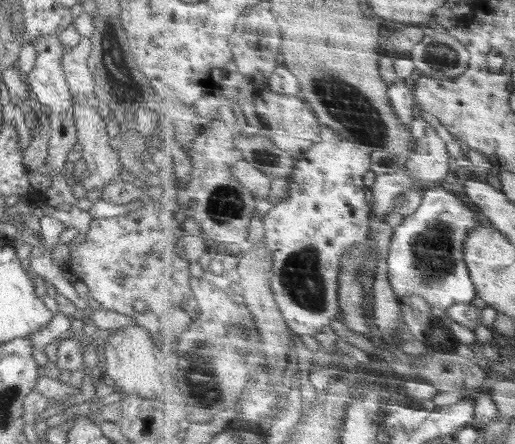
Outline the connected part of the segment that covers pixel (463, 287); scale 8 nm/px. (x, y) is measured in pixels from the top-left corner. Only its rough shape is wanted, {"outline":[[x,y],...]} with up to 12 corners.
{"outline":[[456,190],[425,192],[394,229],[397,296],[422,296],[464,347],[448,310],[479,297],[465,251],[484,222]]}

